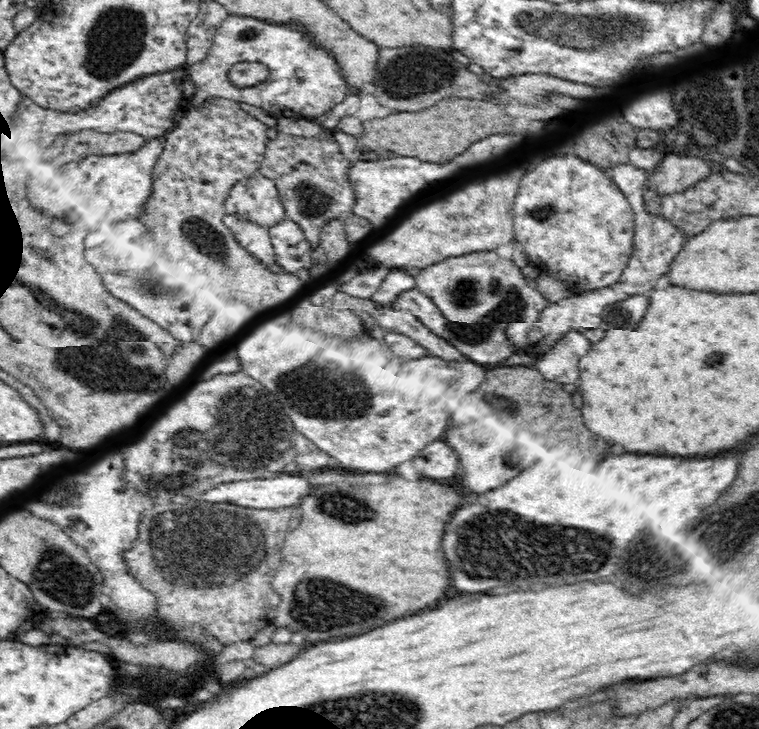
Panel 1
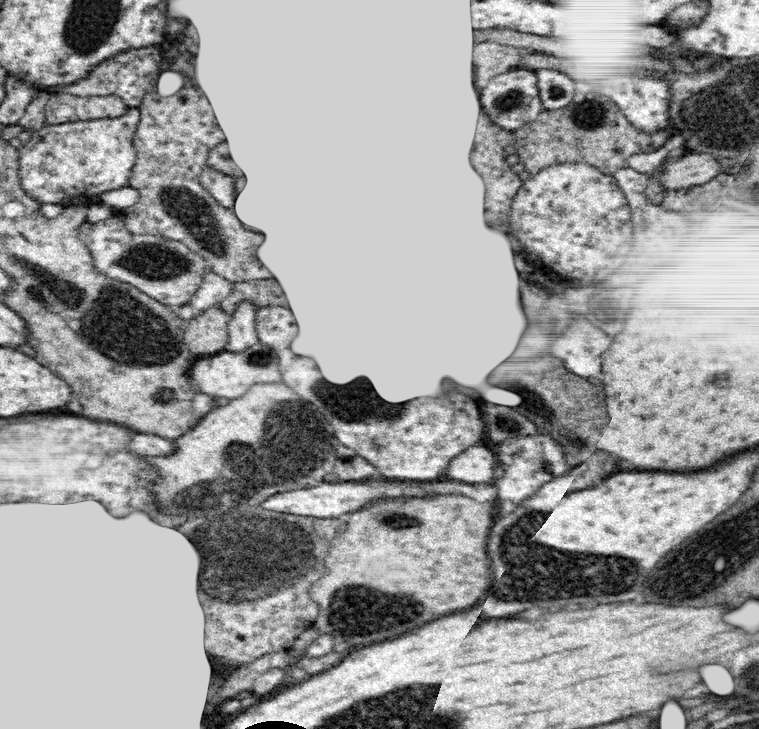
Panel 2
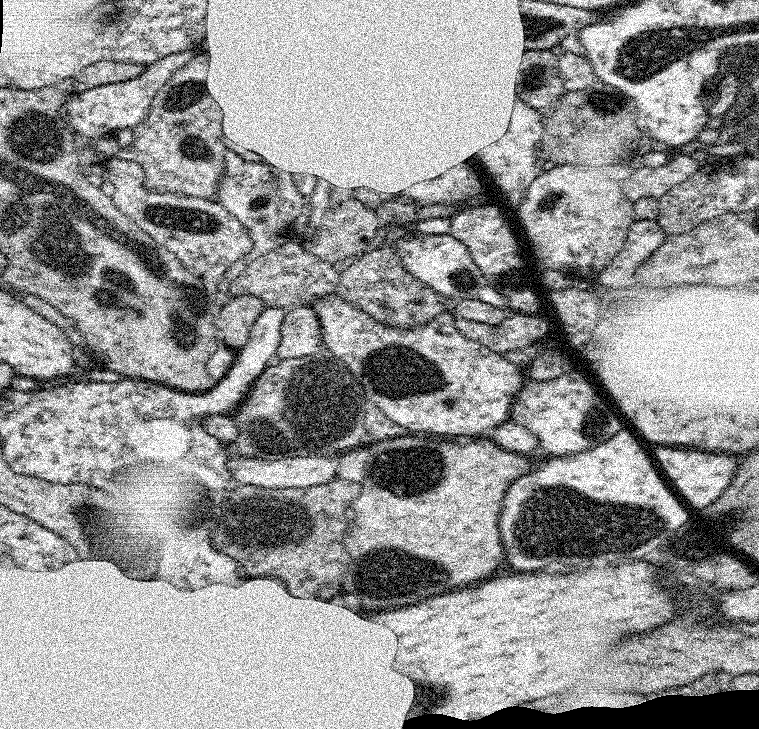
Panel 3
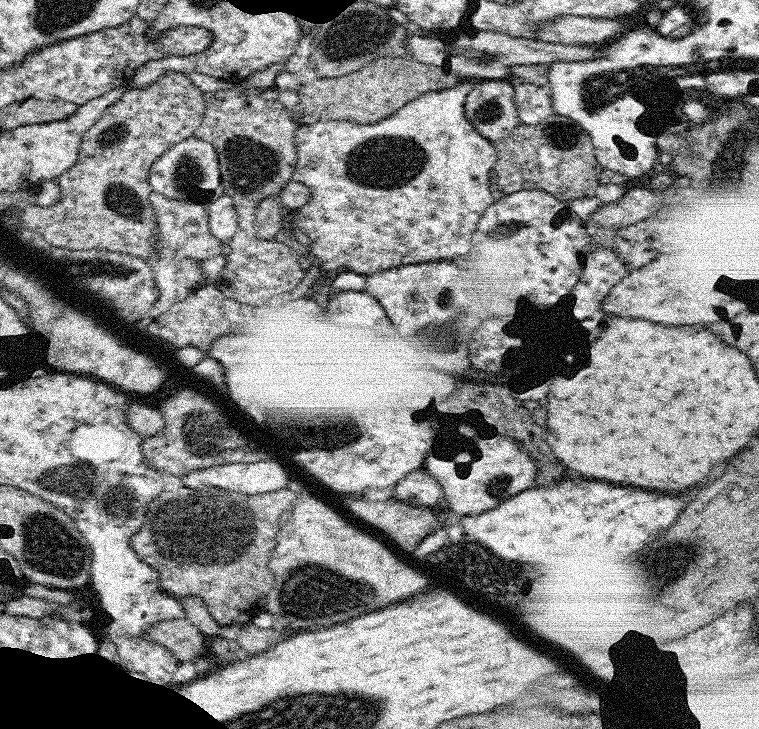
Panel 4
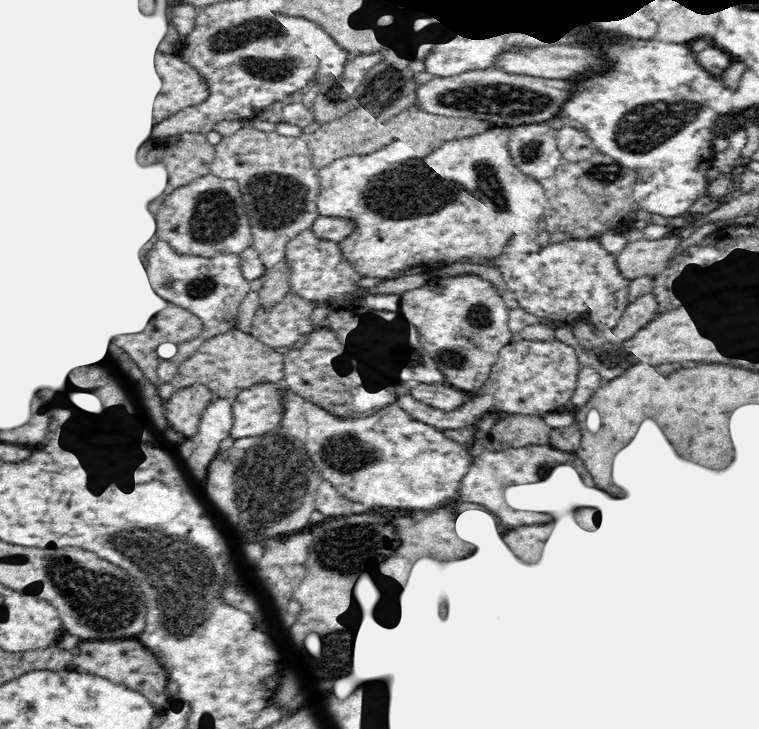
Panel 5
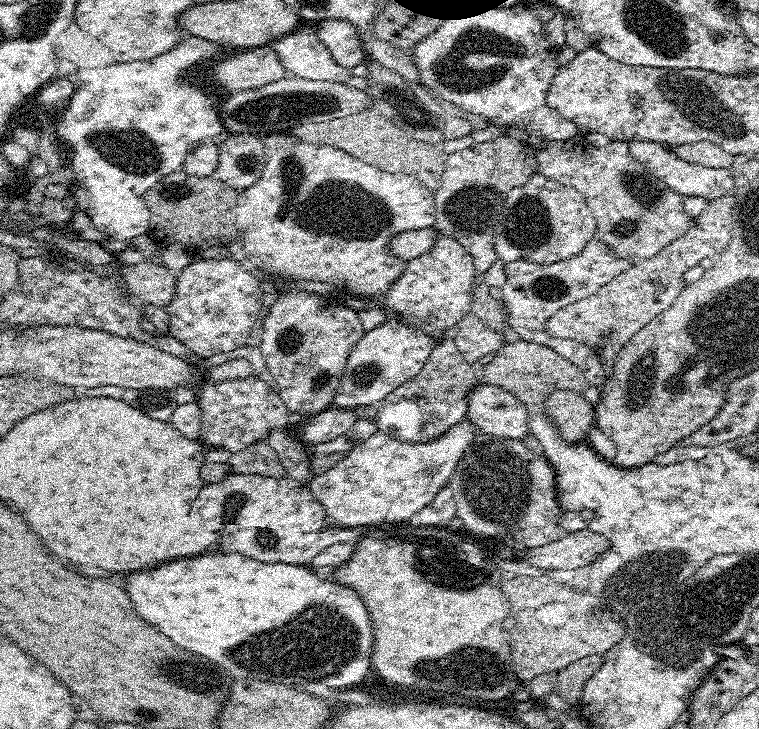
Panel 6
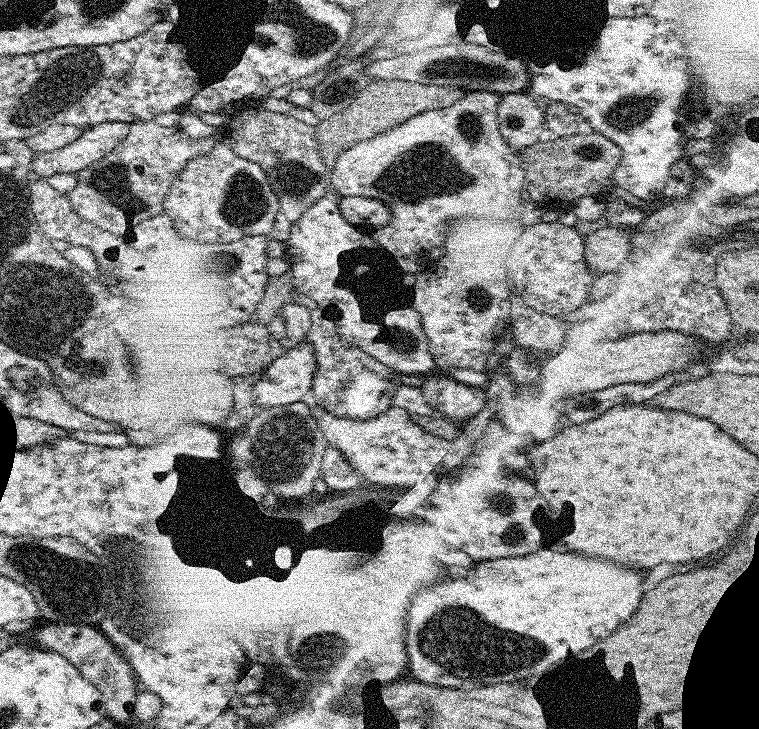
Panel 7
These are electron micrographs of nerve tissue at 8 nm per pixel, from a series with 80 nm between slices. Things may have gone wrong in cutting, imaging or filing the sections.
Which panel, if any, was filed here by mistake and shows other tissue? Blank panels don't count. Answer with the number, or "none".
none

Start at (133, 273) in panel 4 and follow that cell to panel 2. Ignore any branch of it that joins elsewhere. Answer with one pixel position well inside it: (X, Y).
(167, 270)

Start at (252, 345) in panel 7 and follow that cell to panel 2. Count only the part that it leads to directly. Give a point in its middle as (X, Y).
(265, 293)

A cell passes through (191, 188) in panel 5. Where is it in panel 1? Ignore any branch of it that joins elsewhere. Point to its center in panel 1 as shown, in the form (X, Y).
(256, 200)

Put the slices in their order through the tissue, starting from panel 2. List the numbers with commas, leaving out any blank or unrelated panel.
2, 1, 4, 3, 5, 6, 7

